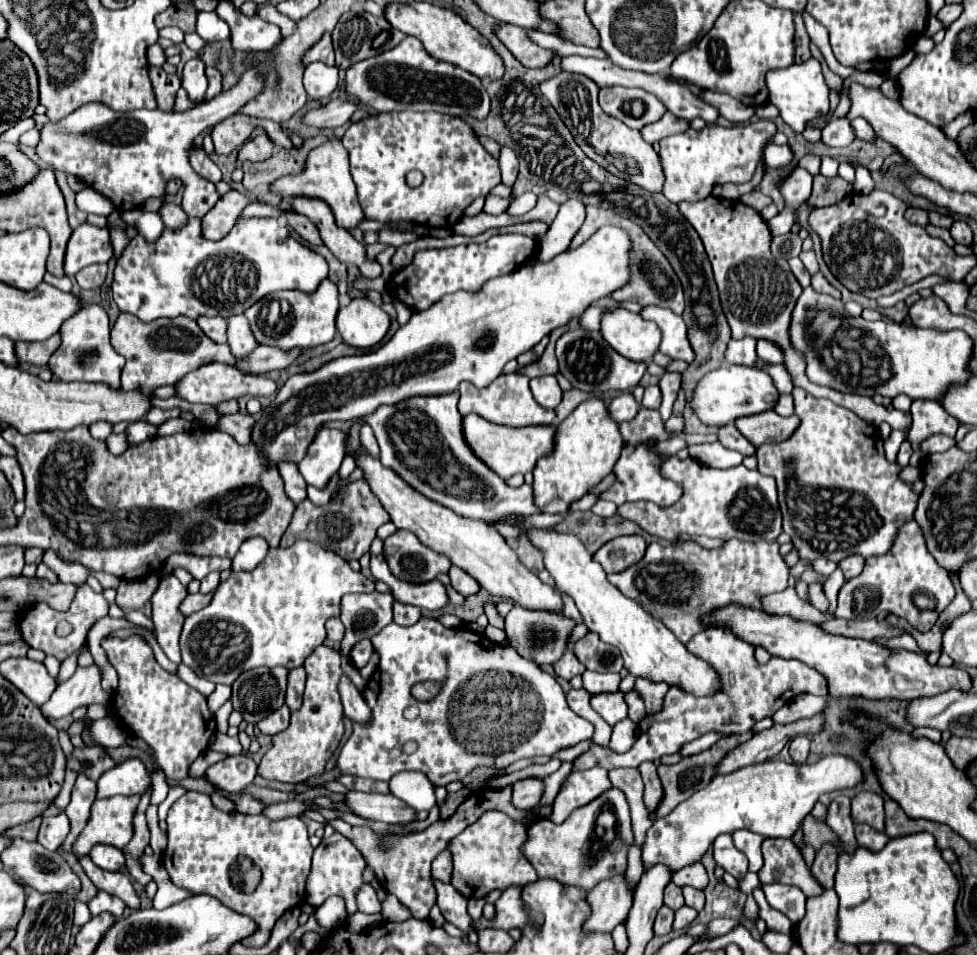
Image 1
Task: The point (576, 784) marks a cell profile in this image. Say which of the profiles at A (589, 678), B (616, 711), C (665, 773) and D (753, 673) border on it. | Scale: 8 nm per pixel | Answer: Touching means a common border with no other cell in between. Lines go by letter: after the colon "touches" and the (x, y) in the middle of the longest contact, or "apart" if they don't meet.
A: apart
B: apart
C: apart
D: touches (591, 767)

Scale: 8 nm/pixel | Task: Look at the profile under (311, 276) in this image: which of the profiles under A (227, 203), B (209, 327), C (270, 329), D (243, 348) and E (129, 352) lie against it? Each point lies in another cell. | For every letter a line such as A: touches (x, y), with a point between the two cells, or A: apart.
A: touches (220, 238)
B: touches (213, 316)
C: touches (287, 289)
D: touches (235, 315)
E: touches (158, 318)

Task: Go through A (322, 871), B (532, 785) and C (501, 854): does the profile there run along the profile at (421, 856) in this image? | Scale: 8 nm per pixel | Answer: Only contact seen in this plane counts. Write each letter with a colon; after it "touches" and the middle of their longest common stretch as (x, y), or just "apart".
A: touches (353, 844)
B: touches (511, 801)
C: touches (479, 817)

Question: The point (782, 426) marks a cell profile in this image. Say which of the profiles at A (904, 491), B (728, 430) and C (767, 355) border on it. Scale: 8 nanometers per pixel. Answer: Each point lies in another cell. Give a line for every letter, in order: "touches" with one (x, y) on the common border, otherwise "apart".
A: touches (786, 438)
B: touches (744, 436)
C: apart

